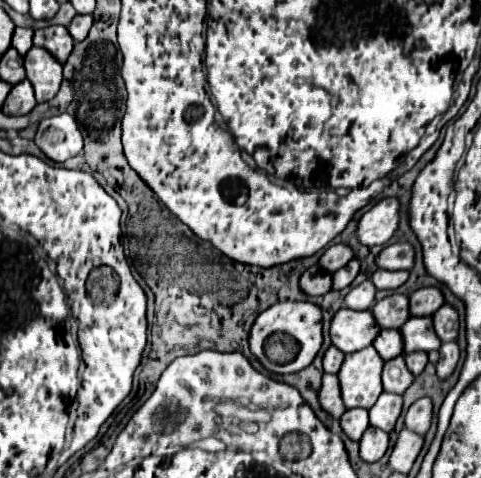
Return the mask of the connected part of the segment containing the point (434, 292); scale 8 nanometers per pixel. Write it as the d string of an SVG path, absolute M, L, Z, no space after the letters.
M427 286L409 294L409 302L411 316L433 316L445 304L445 298L437 286Z

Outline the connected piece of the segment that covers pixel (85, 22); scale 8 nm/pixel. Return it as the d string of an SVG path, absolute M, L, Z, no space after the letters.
M77 14L77 16L71 20L71 24L69 24L69 34L73 36L75 42L83 42L83 40L87 38L91 26L93 26L93 16L89 16L89 14L85 14L85 16Z

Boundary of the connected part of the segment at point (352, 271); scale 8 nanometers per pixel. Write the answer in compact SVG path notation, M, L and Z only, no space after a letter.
M353 258L347 266L343 266L341 270L337 270L333 274L333 290L347 288L355 280L355 276L359 274L359 268L361 268L361 262L357 258Z

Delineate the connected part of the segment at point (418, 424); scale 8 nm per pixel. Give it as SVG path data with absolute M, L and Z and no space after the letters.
M419 398L407 410L405 426L413 428L417 434L425 436L425 432L431 426L431 416L433 416L433 412L431 412L431 400L429 398Z

